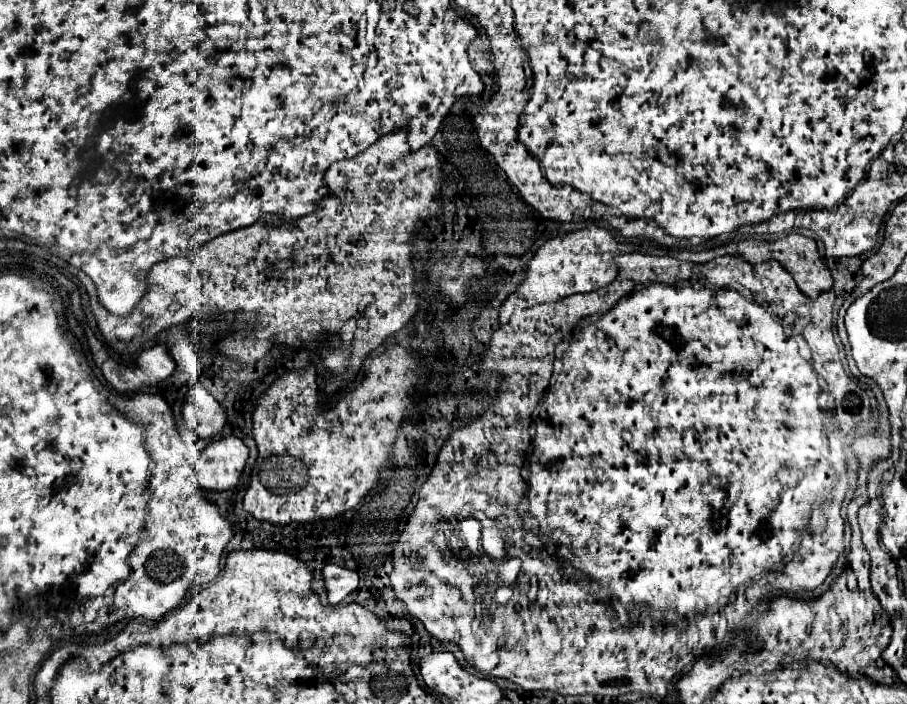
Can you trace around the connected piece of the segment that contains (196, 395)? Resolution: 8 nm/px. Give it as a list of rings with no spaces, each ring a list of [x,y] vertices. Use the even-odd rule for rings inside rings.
[[[199,384],[191,388],[183,416],[187,426],[199,438],[213,438],[223,430],[227,420],[227,414],[221,404]]]

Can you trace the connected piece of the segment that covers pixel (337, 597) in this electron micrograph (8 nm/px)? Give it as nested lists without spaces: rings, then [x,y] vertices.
[[[327,564],[327,566],[323,566],[321,574],[325,580],[329,604],[339,604],[347,594],[357,590],[359,576],[355,570],[349,570],[349,568],[343,568],[337,564]]]

